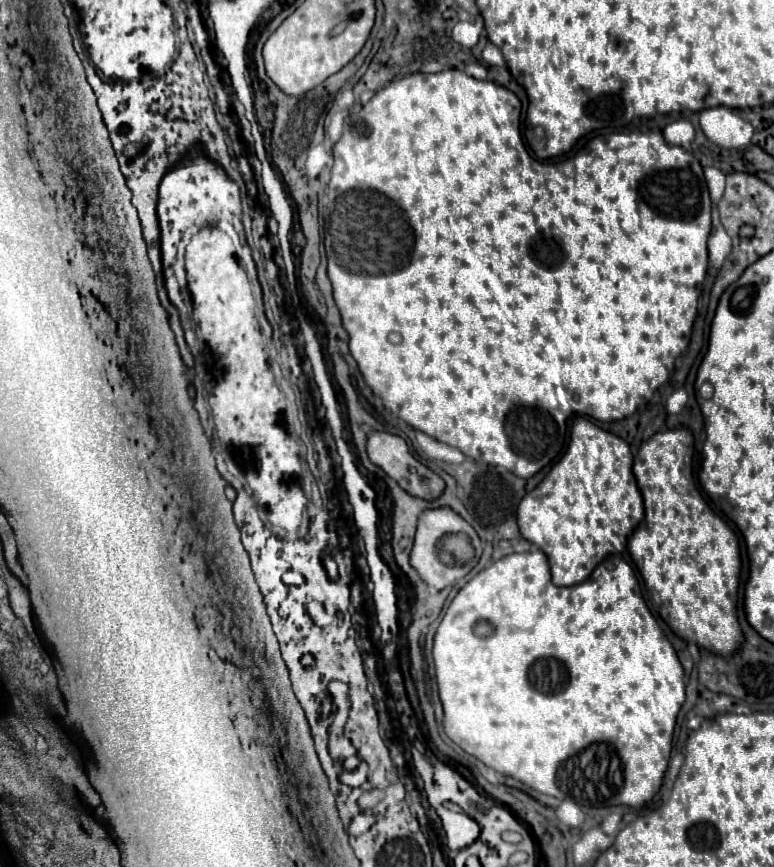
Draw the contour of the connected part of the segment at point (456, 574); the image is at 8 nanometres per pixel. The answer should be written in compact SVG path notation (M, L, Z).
M430 509L420 517L416 531L416 541L410 553L410 565L418 571L422 581L428 587L442 591L448 585L454 585L460 577L468 575L470 569L478 563L482 555L482 543L476 531L452 509Z

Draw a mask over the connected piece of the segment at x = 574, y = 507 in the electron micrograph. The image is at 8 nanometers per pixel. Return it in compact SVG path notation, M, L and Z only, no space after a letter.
M576 417L572 421L570 445L564 457L550 469L546 479L534 491L522 497L516 511L522 537L546 553L552 571L552 583L558 587L570 587L584 581L596 563L602 561L602 557L624 551L628 537L642 517L644 501L640 497L636 479L632 477L632 453L628 443L618 435L596 427L584 417Z

